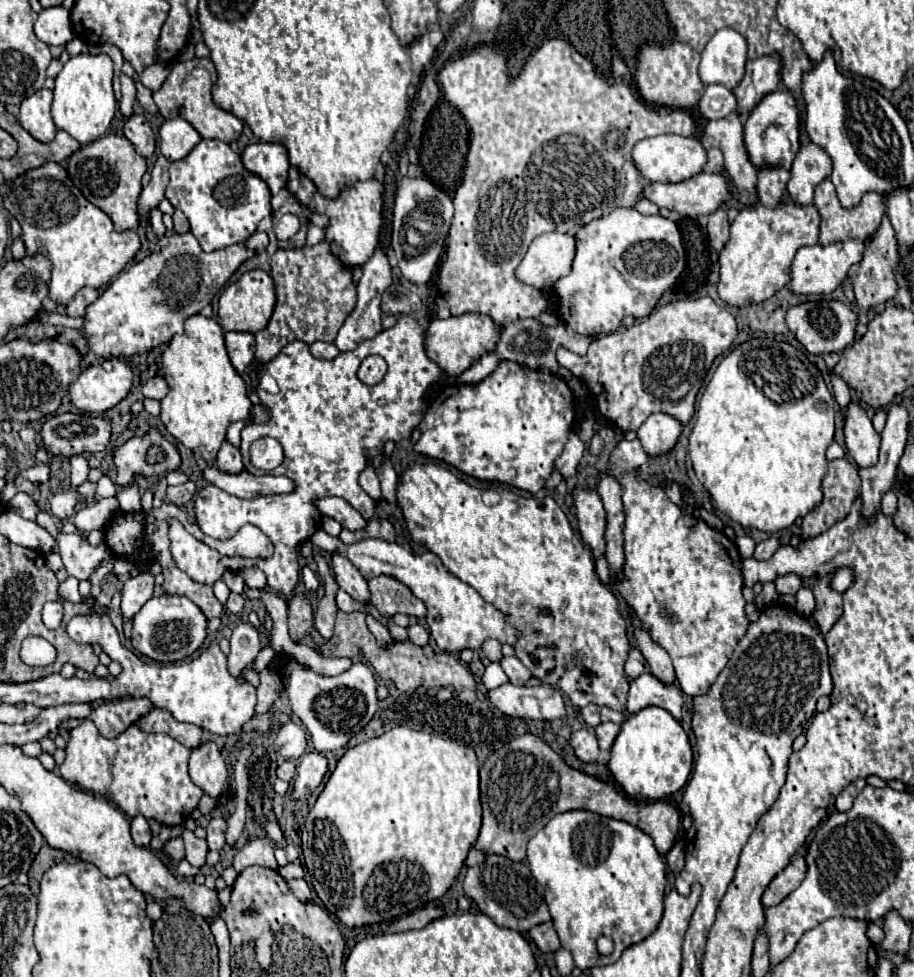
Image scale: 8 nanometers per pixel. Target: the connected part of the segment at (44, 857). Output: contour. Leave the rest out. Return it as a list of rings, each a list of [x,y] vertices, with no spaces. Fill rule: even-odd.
[[[48,844],[42,846],[42,850],[36,854],[32,866],[30,866],[30,872],[28,872],[28,886],[34,894],[38,894],[38,884],[40,884],[40,878],[42,874],[54,864],[54,858],[52,858],[52,848]]]

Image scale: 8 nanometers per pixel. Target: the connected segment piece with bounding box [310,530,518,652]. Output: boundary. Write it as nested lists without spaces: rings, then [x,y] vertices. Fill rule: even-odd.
[[[318,530],[318,534],[314,534],[310,542],[328,554],[340,554],[348,558],[364,576],[364,580],[372,580],[376,576],[386,574],[404,582],[424,602],[428,610],[426,624],[442,652],[462,652],[466,648],[478,650],[490,638],[502,644],[510,644],[510,646],[518,642],[518,630],[516,626],[506,622],[506,614],[502,610],[496,610],[492,604],[488,604],[472,586],[448,574],[440,558],[434,556],[432,552],[414,556],[396,542],[384,542],[384,540],[372,540],[372,538],[346,546],[340,538],[334,538],[326,534],[324,530]]]

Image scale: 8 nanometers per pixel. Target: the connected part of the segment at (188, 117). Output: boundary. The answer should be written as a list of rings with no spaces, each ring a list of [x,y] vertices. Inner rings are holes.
[[[194,58],[190,62],[176,64],[170,70],[162,88],[154,92],[154,102],[164,118],[182,116],[186,122],[190,122],[198,130],[202,138],[218,138],[222,142],[236,142],[242,134],[244,122],[236,118],[232,112],[226,112],[214,104],[210,96],[214,82],[216,82],[216,68],[210,62],[210,58]]]

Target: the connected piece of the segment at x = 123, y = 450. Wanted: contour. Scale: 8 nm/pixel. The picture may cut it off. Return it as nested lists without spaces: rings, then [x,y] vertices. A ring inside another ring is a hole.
[[[152,428],[144,438],[130,438],[126,444],[116,448],[116,468],[118,468],[118,478],[116,478],[115,483],[118,486],[126,486],[134,480],[134,476],[158,476],[162,472],[170,472],[170,470],[180,468],[180,454],[168,440],[162,438],[162,434],[158,430]],[[150,446],[160,446],[162,450],[166,450],[166,462],[158,462],[158,460],[162,460],[162,452],[158,448],[150,450]]]

